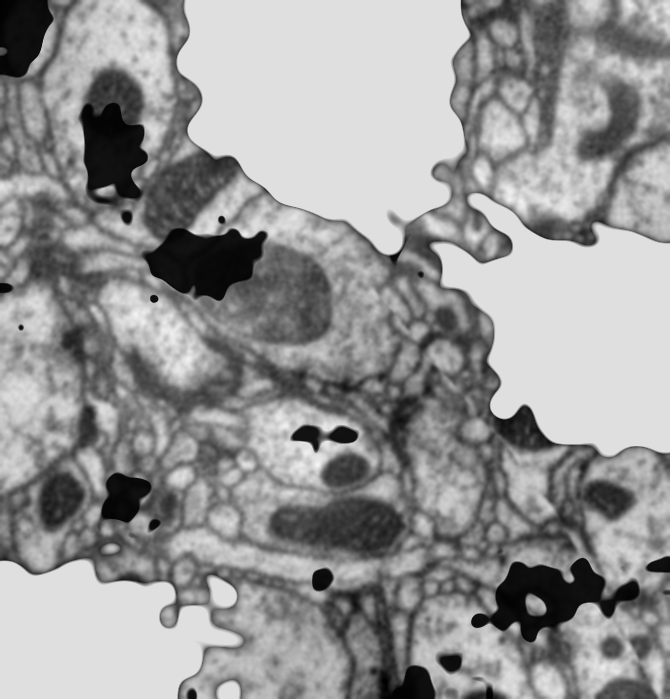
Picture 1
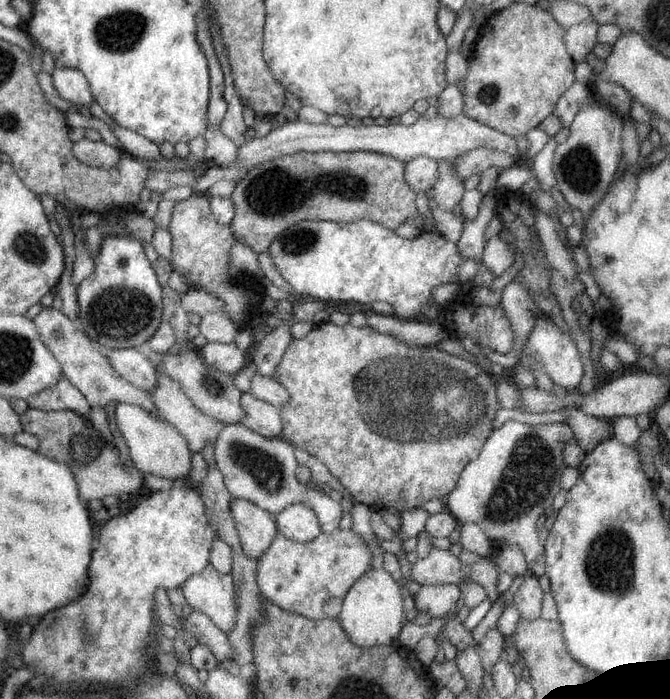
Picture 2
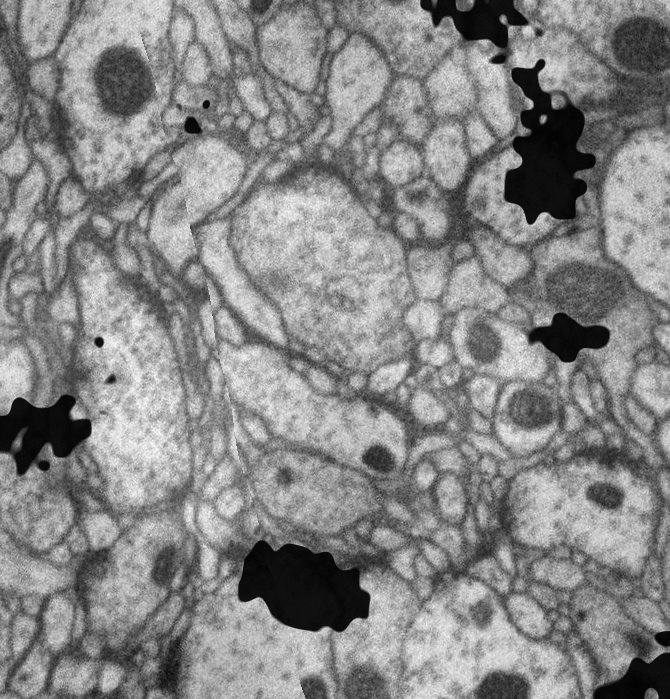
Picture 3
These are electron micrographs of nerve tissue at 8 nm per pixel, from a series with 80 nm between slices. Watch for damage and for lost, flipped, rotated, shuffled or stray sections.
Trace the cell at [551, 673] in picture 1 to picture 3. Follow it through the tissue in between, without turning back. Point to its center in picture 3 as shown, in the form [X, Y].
[529, 617]

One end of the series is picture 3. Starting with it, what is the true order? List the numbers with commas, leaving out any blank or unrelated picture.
3, 2, 1

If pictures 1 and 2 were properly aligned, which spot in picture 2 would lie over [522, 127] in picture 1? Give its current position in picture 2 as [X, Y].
[187, 596]

